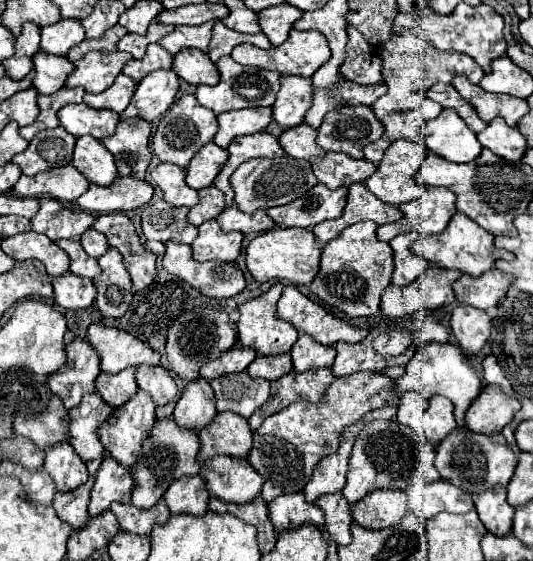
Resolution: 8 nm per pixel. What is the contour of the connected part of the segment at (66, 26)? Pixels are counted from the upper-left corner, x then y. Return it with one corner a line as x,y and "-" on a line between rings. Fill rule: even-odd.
60,19
50,27
42,27
40,49
54,55
66,55
70,47
84,41
84,27
74,19

